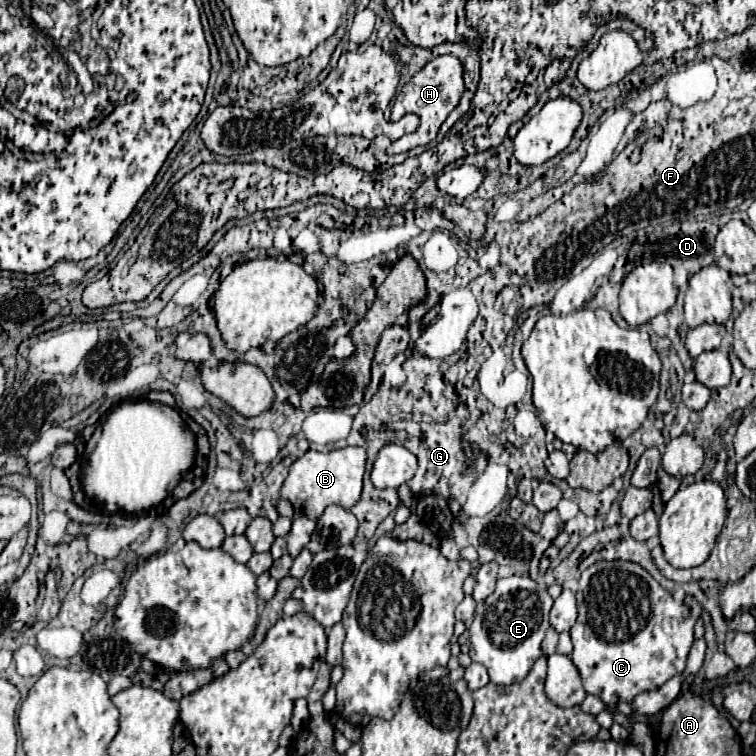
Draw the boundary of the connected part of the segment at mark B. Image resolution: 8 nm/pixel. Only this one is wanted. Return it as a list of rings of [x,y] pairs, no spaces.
[[[346,446],[342,450],[332,452],[316,452],[308,450],[300,458],[296,458],[290,466],[290,474],[282,484],[280,496],[290,500],[296,514],[306,514],[308,518],[318,520],[326,506],[338,504],[346,510],[358,502],[362,492],[362,476],[366,464],[366,450],[362,446]]]

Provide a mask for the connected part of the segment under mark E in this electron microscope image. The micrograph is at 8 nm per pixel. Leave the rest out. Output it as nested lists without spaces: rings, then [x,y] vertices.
[[[508,576],[498,578],[496,590],[478,604],[472,622],[468,624],[470,634],[470,658],[488,670],[490,682],[514,684],[522,682],[530,672],[532,664],[544,654],[542,640],[550,628],[548,614],[552,598],[544,586],[534,582],[530,576]]]

